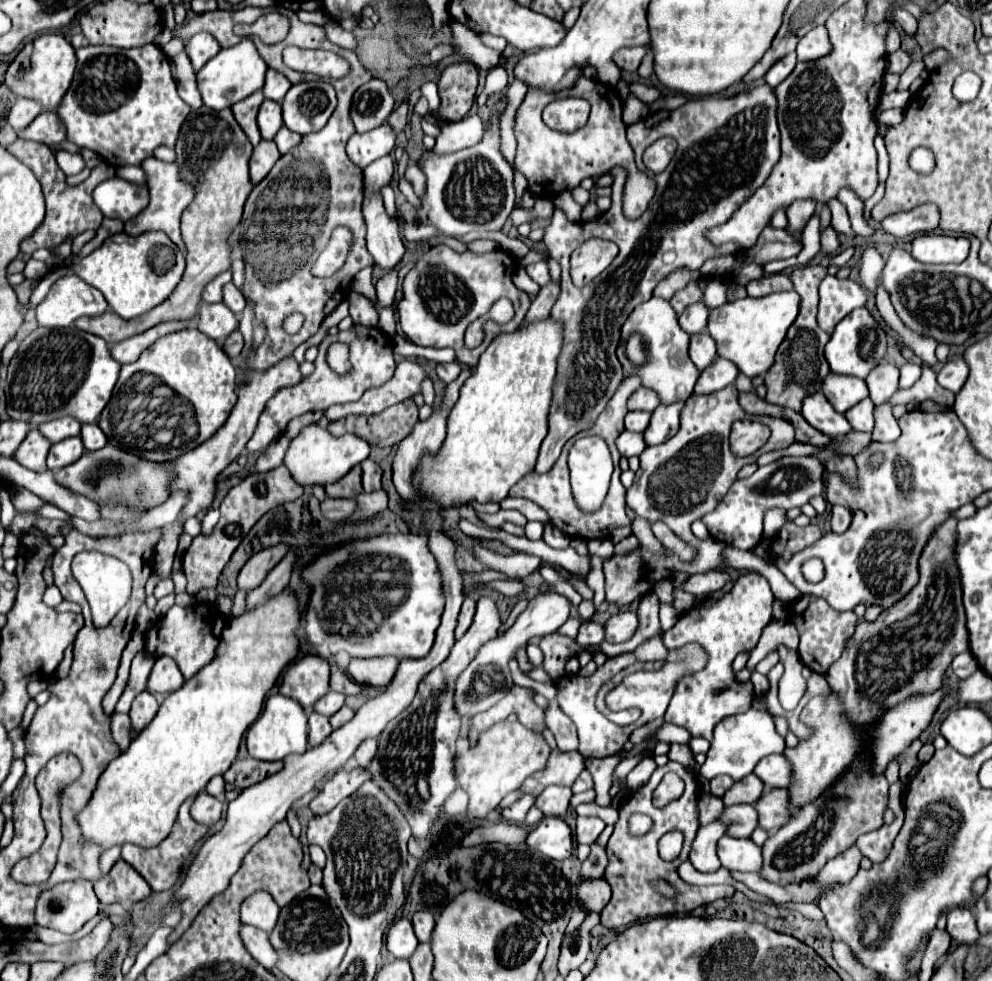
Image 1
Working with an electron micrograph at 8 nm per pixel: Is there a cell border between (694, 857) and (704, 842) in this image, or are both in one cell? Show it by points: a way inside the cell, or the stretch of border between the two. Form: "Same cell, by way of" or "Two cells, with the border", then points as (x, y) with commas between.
Same cell, by way of (696, 857)

